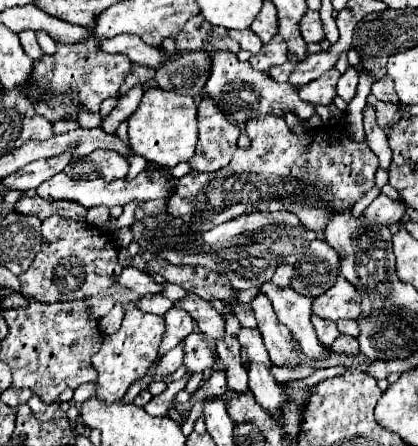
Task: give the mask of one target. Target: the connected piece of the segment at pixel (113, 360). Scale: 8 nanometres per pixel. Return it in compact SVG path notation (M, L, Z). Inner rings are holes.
M126 307L122 327L114 335L104 337L100 351L92 357L92 367L98 371L98 379L96 379L98 389L94 395L100 401L106 401L106 403L120 401L124 397L126 389L136 379L146 375L148 367L158 357L158 347L160 347L160 339L164 333L164 325L166 325L166 321L160 315L144 313L138 307Z

